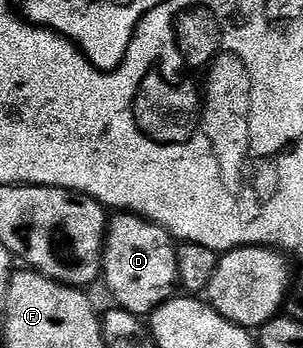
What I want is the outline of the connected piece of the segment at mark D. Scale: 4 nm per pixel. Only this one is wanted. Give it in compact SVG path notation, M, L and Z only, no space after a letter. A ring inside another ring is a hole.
M115 214L107 222L106 248L102 251L102 279L114 294L113 302L128 313L149 317L159 305L175 298L179 286L177 252L174 236L159 223L151 223L141 215Z

